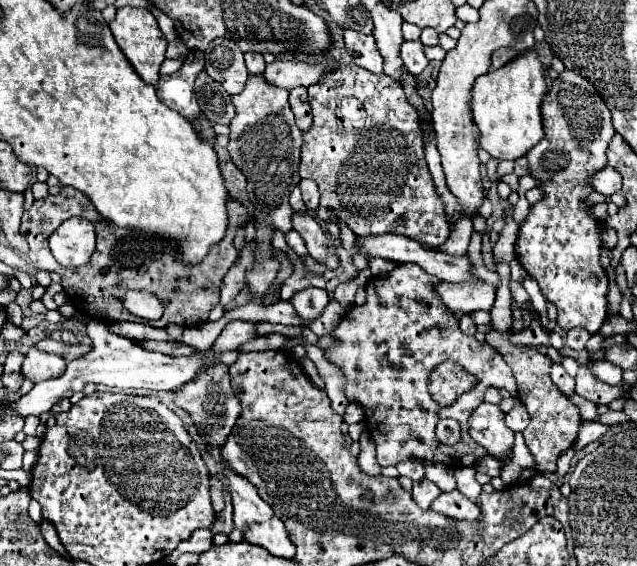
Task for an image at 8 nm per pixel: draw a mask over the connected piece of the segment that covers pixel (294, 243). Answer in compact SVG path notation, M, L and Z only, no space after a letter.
M294 229L288 231L286 243L288 243L288 247L290 247L296 255L306 255L306 245L304 245L304 241L298 237L298 233L296 233Z

